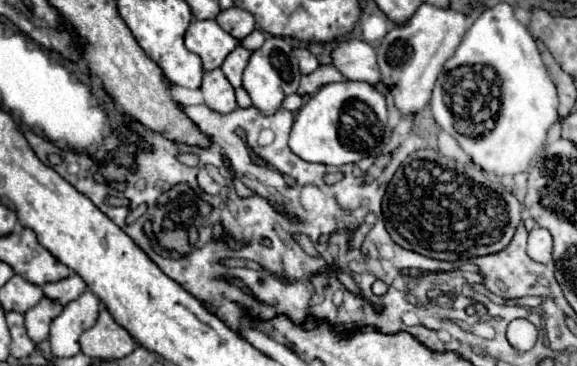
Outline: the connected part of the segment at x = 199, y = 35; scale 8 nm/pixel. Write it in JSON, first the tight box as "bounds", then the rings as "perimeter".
{"bounds":[186,20,240,70],"perimeter":[[[192,20],[188,30],[186,30],[186,48],[194,54],[198,54],[202,58],[202,66],[204,70],[214,70],[214,68],[220,68],[224,58],[238,46],[240,42],[230,36],[228,32],[224,32],[216,20]]]}

